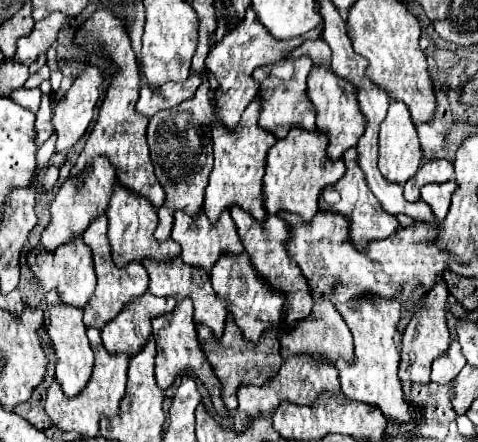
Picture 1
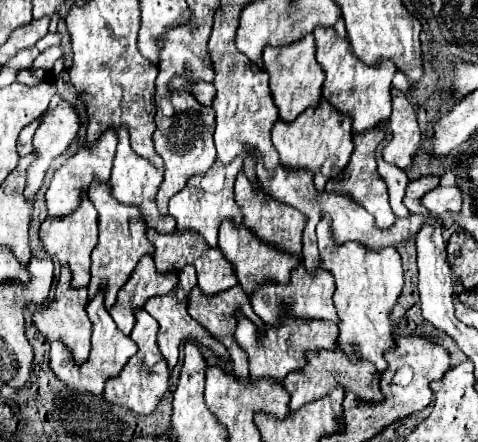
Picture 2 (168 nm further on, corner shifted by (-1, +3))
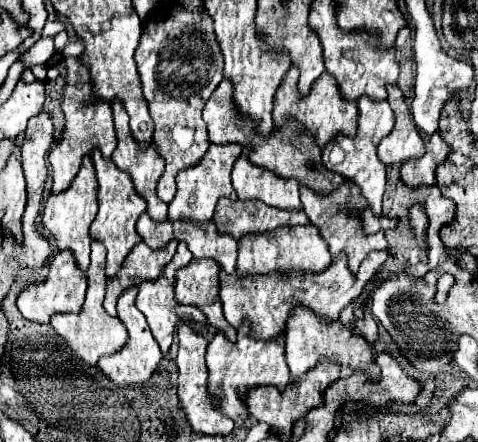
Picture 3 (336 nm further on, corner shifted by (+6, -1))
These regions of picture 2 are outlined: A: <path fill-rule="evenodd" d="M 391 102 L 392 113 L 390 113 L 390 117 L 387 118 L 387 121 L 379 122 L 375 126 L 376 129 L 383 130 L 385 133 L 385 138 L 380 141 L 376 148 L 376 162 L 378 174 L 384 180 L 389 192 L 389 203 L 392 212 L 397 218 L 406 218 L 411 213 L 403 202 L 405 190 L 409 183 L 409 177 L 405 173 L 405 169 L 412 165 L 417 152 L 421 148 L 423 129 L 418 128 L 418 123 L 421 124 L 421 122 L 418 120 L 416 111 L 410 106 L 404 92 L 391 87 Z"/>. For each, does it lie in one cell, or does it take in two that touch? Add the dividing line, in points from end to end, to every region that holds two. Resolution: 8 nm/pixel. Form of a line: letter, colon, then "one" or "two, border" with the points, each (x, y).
A: two, border (387, 121), (390, 139), (381, 150), (381, 156), (385, 161), (404, 169)

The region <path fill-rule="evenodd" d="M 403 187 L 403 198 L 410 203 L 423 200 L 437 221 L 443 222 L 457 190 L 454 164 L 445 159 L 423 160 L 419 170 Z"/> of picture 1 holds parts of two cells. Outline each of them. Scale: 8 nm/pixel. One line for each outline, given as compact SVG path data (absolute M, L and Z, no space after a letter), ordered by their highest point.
M445 159L423 160L419 170L408 179L403 187L403 198L410 203L420 201L421 188L433 183L454 180L454 164Z
M455 179L445 183L428 184L421 188L420 200L427 203L427 206L430 207L432 215L435 215L437 221L443 222L445 216L448 215L455 190L457 190Z

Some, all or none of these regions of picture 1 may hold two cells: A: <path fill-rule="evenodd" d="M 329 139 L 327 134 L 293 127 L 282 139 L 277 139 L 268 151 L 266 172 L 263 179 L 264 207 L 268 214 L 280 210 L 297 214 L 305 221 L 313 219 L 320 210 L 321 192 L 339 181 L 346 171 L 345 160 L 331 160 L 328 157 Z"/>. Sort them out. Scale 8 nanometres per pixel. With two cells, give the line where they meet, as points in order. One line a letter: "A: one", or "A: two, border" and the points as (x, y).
A: one

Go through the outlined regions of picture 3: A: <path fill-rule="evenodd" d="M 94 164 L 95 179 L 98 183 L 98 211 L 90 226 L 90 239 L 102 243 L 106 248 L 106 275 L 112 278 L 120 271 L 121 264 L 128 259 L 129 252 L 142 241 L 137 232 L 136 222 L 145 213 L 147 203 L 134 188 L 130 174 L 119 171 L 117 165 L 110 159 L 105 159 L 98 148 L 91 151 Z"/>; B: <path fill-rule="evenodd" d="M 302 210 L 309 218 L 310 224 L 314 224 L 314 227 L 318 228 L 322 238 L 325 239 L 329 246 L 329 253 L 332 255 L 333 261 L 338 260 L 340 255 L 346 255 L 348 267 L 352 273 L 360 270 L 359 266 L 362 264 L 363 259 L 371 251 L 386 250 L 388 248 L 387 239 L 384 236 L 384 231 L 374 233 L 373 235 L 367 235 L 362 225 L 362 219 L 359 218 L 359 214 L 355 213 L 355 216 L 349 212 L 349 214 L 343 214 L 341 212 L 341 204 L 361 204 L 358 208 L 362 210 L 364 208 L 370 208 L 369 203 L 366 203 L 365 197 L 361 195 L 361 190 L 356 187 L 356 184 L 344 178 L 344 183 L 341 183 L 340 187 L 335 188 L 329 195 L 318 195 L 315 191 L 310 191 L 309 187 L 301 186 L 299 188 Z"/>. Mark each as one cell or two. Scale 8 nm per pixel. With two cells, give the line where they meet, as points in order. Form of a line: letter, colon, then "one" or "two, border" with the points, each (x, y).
A: one
B: one

